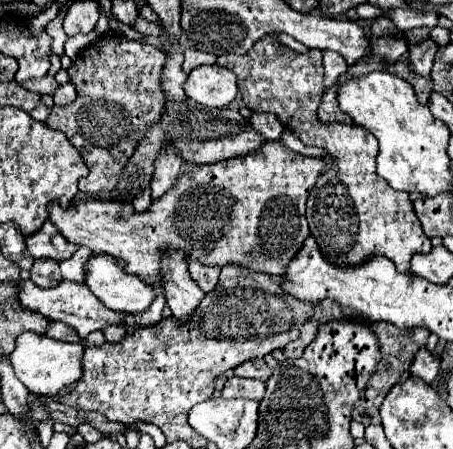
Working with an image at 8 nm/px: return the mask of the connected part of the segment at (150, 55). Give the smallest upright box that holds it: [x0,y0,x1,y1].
[47,32,165,194]

